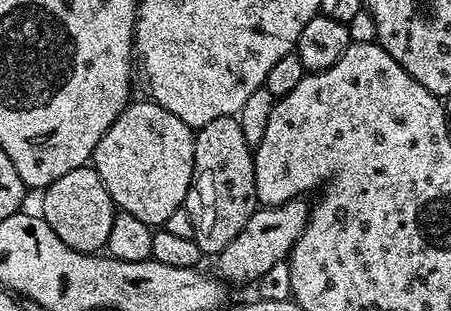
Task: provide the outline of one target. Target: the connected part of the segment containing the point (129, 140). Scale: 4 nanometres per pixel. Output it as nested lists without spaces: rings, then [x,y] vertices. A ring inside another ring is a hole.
[[[150,99],[135,103],[128,103],[97,142],[93,167],[118,211],[133,214],[133,218],[152,226],[163,226],[169,214],[186,205],[193,178],[195,132],[177,114],[169,114]]]

